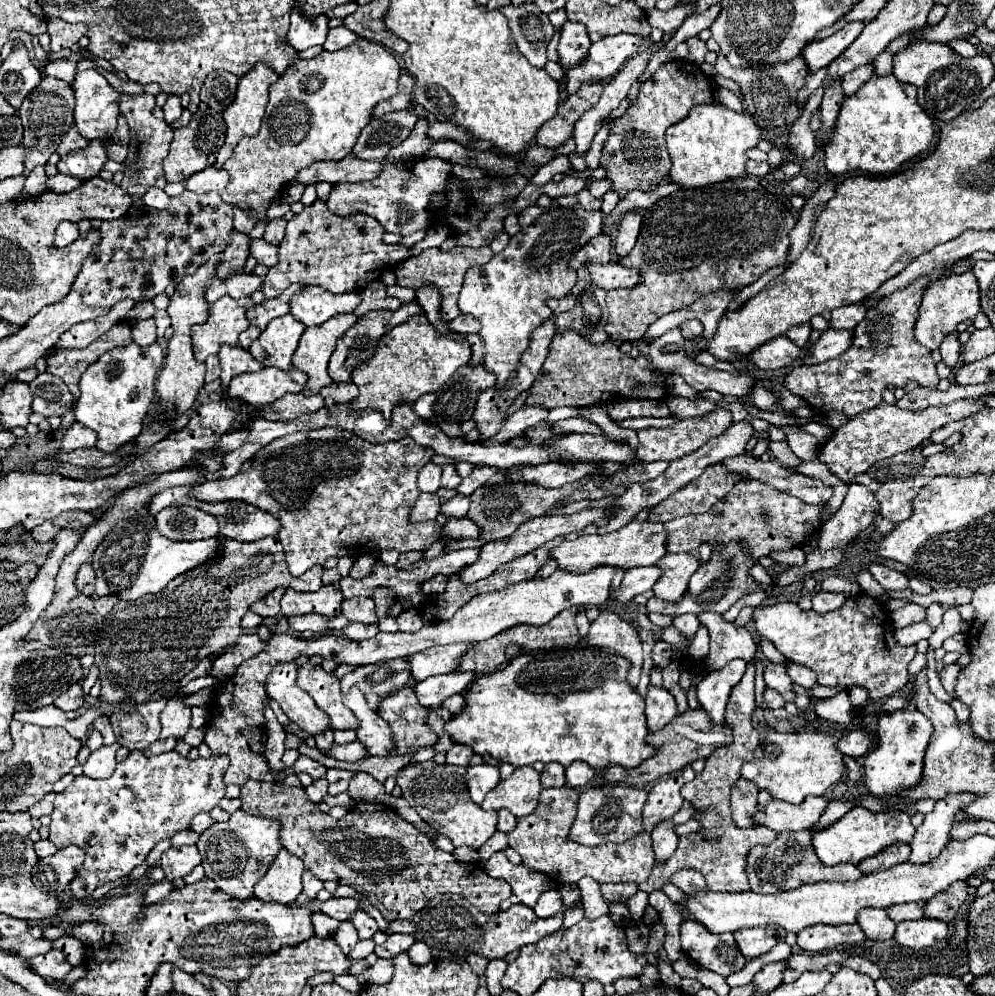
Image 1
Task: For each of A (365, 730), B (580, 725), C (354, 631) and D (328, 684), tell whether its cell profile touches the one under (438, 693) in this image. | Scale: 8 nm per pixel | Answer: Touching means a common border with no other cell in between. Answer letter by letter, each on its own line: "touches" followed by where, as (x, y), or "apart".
A: apart
B: touches (470, 684)
C: apart
D: apart

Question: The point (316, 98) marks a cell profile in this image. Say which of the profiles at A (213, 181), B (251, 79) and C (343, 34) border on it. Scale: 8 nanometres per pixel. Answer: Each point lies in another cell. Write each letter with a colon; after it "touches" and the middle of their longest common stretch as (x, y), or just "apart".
A: touches (229, 178)
B: touches (260, 122)
C: touches (343, 47)

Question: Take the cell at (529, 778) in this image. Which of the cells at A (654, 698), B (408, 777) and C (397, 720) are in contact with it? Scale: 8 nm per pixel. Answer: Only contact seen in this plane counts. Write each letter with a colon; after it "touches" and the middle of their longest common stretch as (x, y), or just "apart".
A: apart
B: touches (488, 809)
C: apart

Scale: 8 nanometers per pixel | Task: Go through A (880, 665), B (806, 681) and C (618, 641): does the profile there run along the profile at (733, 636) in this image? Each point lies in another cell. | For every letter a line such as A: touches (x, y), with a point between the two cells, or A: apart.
A: touches (752, 632)
B: apart
C: apart

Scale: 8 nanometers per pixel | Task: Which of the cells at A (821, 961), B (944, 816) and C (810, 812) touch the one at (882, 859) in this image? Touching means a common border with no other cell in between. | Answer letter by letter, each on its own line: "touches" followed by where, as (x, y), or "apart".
A: apart
B: touches (910, 852)
C: apart

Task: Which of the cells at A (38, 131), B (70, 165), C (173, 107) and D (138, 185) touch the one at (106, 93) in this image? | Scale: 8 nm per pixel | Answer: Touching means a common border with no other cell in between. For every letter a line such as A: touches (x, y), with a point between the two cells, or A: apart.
A: touches (74, 102)
B: touches (98, 138)
C: apart
D: touches (117, 104)

